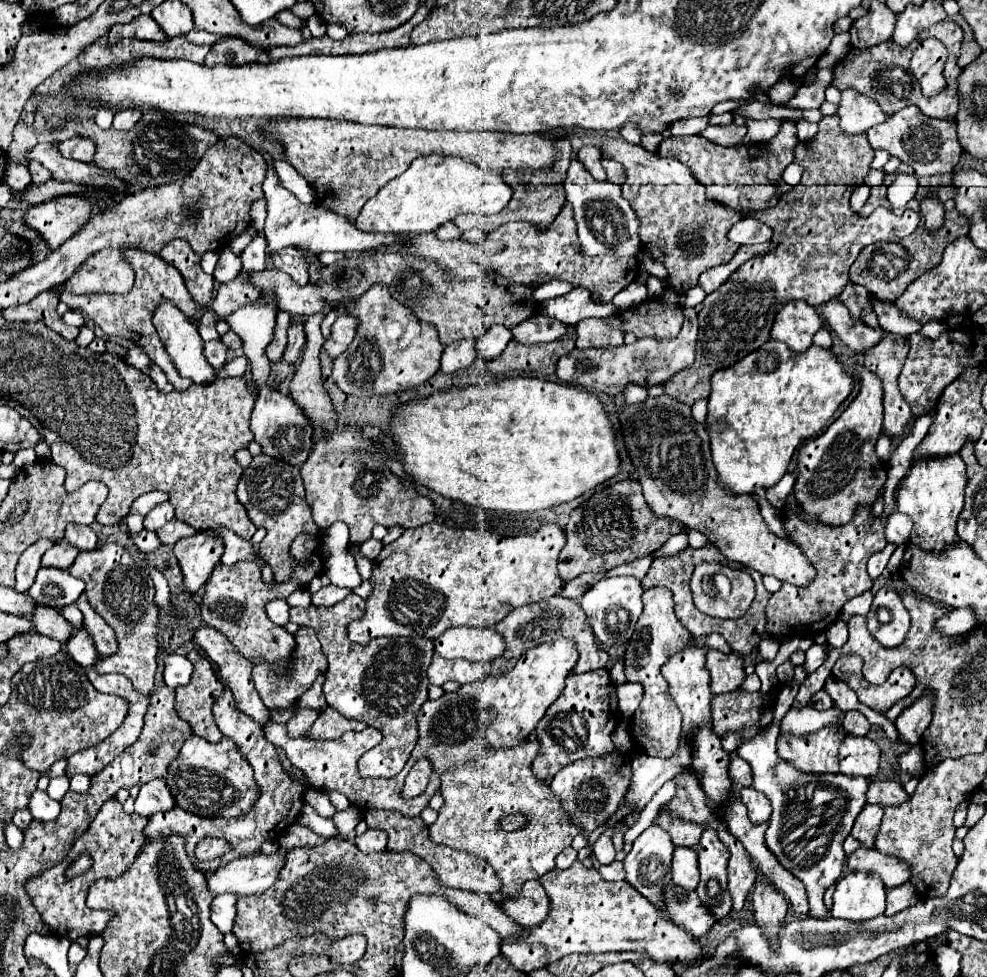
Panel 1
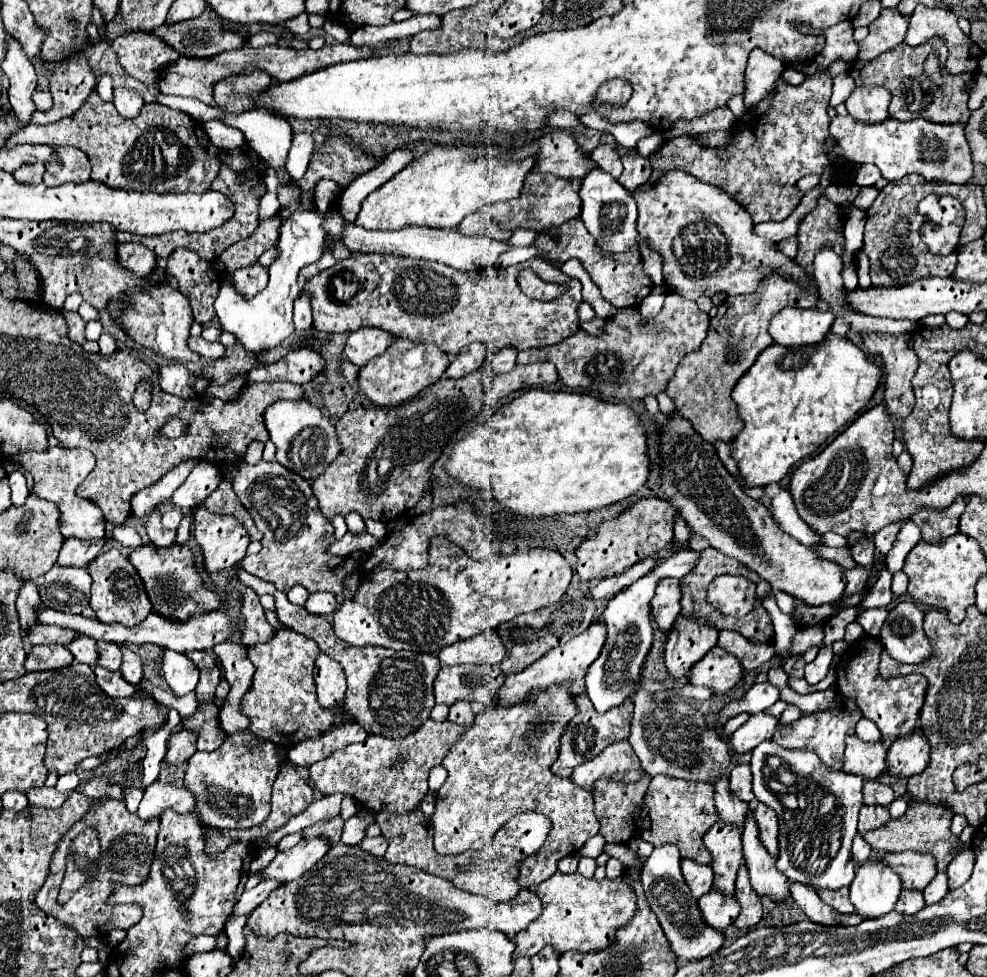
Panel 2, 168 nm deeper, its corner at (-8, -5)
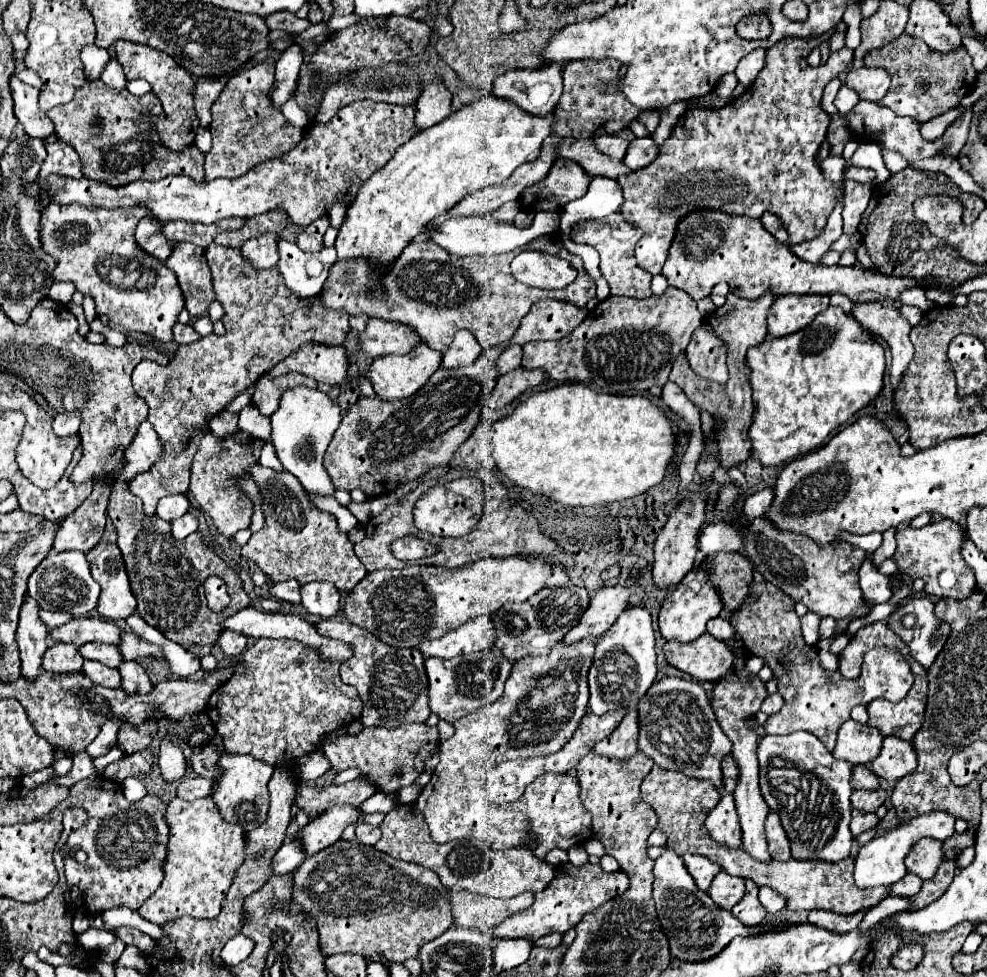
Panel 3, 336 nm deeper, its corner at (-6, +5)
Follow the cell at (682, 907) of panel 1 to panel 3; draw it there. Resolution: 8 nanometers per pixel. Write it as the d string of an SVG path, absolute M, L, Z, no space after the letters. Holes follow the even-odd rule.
M721 870L709 888L709 896L725 910L731 910L745 894L745 880L737 876L729 876L725 870Z

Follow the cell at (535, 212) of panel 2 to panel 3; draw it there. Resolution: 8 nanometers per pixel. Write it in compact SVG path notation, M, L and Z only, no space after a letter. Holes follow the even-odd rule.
M557 158L549 174L523 192L523 200L529 202L529 210L553 210L561 212L567 202L581 198L589 188L591 176L573 160Z

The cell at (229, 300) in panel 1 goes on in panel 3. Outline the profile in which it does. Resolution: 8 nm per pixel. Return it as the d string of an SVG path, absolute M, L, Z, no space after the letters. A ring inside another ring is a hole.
M275 232L255 236L241 246L241 252L251 260L255 268L273 268L277 264L277 240L279 234Z

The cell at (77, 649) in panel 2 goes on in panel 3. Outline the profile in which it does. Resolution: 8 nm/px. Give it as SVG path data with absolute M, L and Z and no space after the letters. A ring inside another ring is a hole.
M91 642L91 644L85 644L79 652L83 658L103 662L109 668L119 668L119 664L123 662L123 656L121 656L121 652L117 652L117 646L109 646L109 644Z

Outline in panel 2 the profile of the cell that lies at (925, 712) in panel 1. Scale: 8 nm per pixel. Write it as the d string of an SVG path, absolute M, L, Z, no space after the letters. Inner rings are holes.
M921 728L903 738L895 738L887 752L887 772L893 776L915 776L929 764L929 742Z

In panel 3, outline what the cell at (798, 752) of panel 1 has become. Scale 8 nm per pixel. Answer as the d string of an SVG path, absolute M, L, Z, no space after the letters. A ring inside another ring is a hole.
M751 582L747 598L741 608L731 612L729 620L743 642L743 648L755 656L763 656L765 664L777 678L777 692L785 698L785 706L765 722L763 728L767 734L791 734L805 730L815 734L827 750L833 750L837 730L845 720L849 720L853 706L867 706L875 698L899 702L913 686L911 668L895 648L869 650L857 680L847 680L839 672L825 670L817 656L817 648L807 646L803 640L799 616L795 614L795 602L769 582Z

